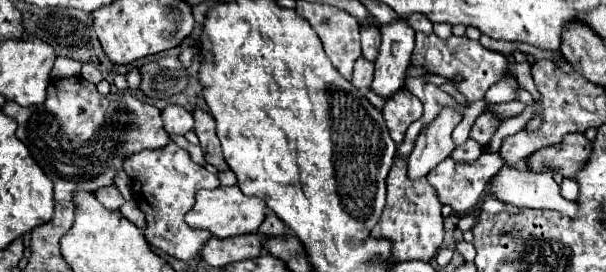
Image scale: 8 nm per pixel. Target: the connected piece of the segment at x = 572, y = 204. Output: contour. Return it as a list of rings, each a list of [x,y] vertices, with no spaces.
[[[505,167],[493,179],[491,195],[497,199],[517,205],[517,207],[533,207],[533,209],[555,209],[569,217],[575,217],[579,211],[579,203],[573,199],[565,199],[561,195],[559,183],[553,179],[553,171],[519,171],[515,167]]]

